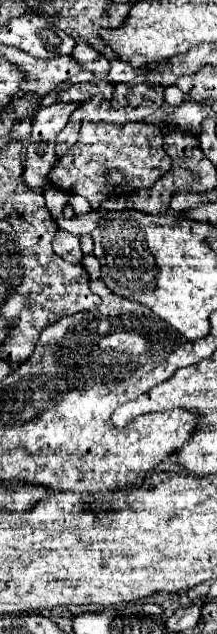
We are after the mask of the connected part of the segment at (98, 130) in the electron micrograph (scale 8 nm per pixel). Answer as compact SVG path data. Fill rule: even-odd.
M83 122L83 124L81 124L81 128L79 132L79 142L77 142L75 146L71 146L71 150L69 150L69 152L67 152L67 154L65 154L65 156L63 156L63 158L61 158L61 160L57 162L57 166L55 166L53 170L51 170L53 174L49 174L49 180L51 180L51 182L53 182L55 186L57 186L57 188L61 188L61 190L65 190L65 192L69 192L69 194L79 194L79 196L85 196L85 198L89 200L89 204L91 204L91 208L93 208L93 210L97 210L97 208L99 208L99 204L101 204L103 200L107 200L107 198L115 198L115 196L119 196L119 192L121 192L121 190L123 190L123 192L131 192L131 190L141 190L141 188L151 188L151 186L153 186L153 184L155 184L155 182L157 182L157 180L159 180L159 178L161 178L161 176L163 176L163 174L165 174L165 172L167 172L167 170L171 168L171 158L169 158L169 156L167 156L167 152L163 150L163 136L161 136L161 134L163 134L163 132L161 132L161 128L159 128L159 126L155 126L155 124L145 124L145 122L127 122L127 124L119 124L119 126L117 126L117 124L107 124L107 122L99 122L99 124L95 124L95 122ZM113 168L117 168L117 170L121 170L121 172L125 174L125 178L129 180L129 182L127 182L125 186L121 186L121 190L117 190L117 188L111 188L111 186L107 186L107 184L105 184L105 174L107 174L109 170L113 170Z

